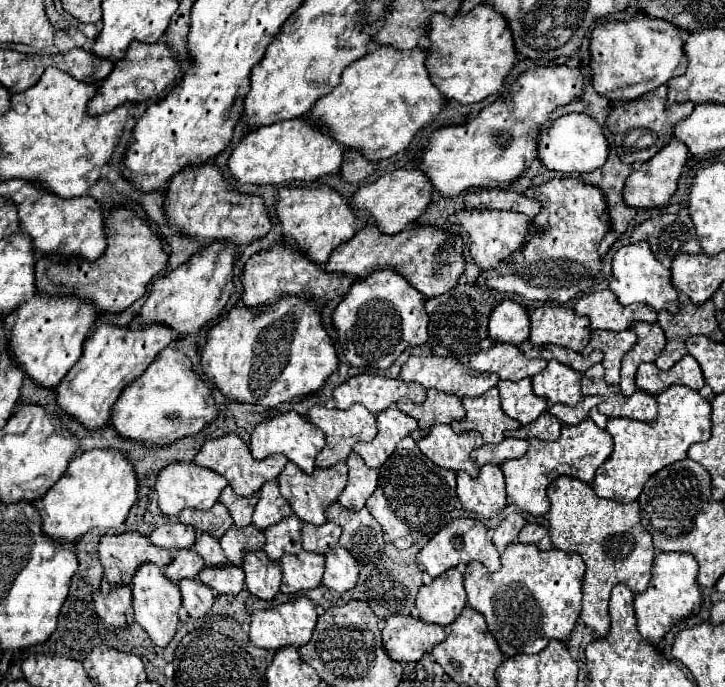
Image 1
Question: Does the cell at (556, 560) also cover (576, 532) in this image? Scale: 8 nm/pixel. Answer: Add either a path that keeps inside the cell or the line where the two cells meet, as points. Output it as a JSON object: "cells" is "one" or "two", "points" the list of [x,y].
{"cells":"two","points":[[553,548],[559,549],[560,551],[564,551],[564,553],[577,553],[584,560],[585,575],[582,585],[583,599],[579,621]]}

